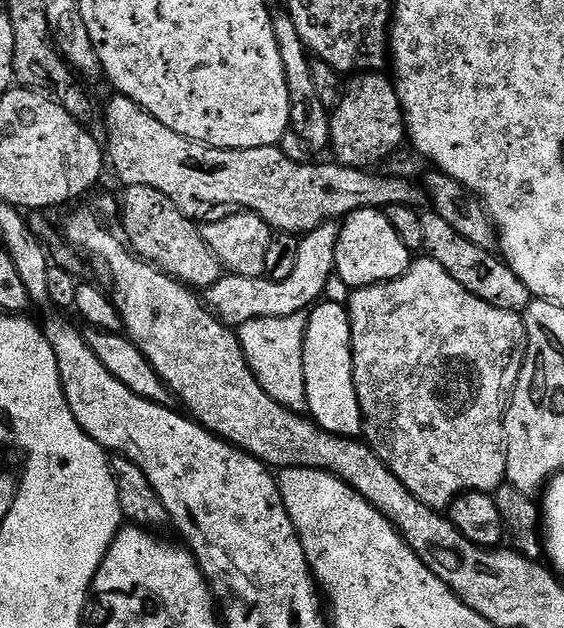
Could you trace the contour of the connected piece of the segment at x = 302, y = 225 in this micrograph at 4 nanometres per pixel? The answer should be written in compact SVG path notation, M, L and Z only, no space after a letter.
M116 94L113 100L104 108L104 128L108 131L108 144L106 140L106 160L116 171L116 176L121 180L124 186L150 186L154 190L158 190L162 194L166 194L166 198L170 198L170 202L174 202L174 206L178 206L178 210L182 210L182 214L186 214L191 220L204 222L209 219L208 211L213 208L213 213L220 214L225 210L243 210L253 212L264 219L268 225L276 232L291 232L293 234L303 234L312 232L318 226L329 222L339 221L341 218L349 216L351 212L358 211L359 208L379 208L387 210L390 206L410 206L411 208L420 210L428 204L428 193L424 191L419 183L414 184L412 179L404 174L387 174L388 176L371 176L371 171L362 168L347 168L344 164L329 162L329 164L314 164L307 162L299 164L286 158L286 154L282 152L280 147L274 148L255 148L254 150L230 150L229 148L215 148L209 144L200 144L197 140L186 138L182 134L174 134L174 130L170 130L170 126L162 126L162 122L158 122L158 118L154 118L154 114L150 114L142 106L138 106L130 98Z

